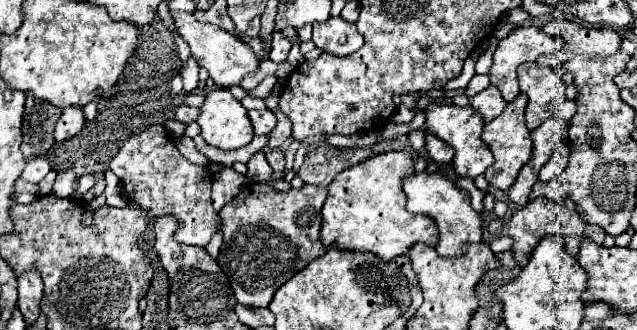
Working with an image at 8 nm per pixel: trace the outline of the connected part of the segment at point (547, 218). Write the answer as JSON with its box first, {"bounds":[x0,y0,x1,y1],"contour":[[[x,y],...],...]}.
{"bounds":[506,198,604,266],"contour":[[[536,198],[532,202],[528,202],[522,210],[514,212],[510,222],[508,222],[508,230],[506,234],[514,240],[514,246],[512,246],[512,254],[516,258],[516,262],[520,266],[524,266],[524,262],[528,262],[528,254],[532,252],[532,246],[536,246],[538,238],[544,238],[548,234],[560,234],[564,238],[564,244],[568,248],[568,252],[572,256],[578,254],[578,248],[580,248],[580,238],[586,236],[590,240],[594,240],[596,244],[602,244],[604,242],[604,230],[600,226],[594,226],[594,224],[586,224],[574,206],[566,206],[562,202],[556,202],[556,200],[550,200],[550,198]]]}

